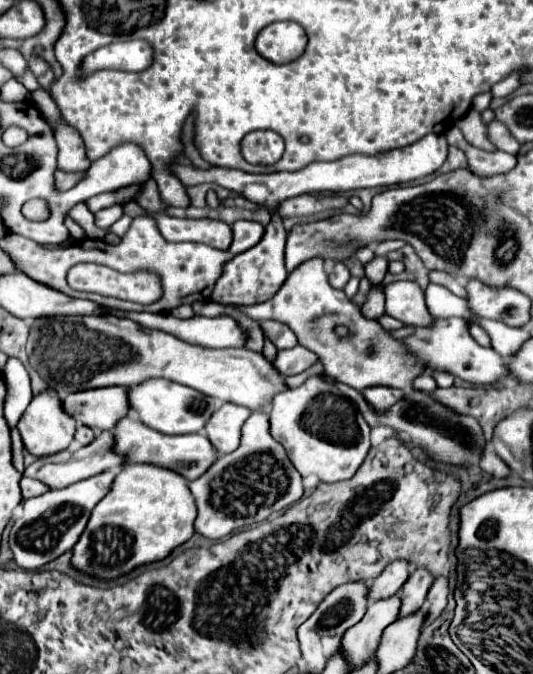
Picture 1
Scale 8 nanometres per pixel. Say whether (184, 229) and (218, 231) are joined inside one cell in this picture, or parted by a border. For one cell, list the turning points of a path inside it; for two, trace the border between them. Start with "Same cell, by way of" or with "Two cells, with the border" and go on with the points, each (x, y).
Same cell, by way of (192, 233)

